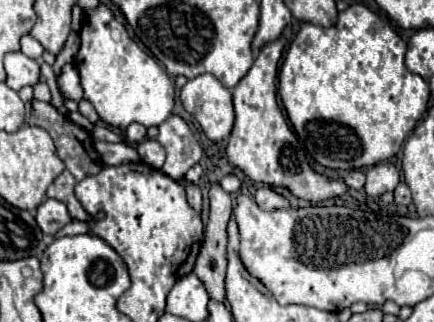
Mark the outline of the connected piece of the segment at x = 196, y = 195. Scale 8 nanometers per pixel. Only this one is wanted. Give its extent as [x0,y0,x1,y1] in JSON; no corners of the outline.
[179,180,201,212]

